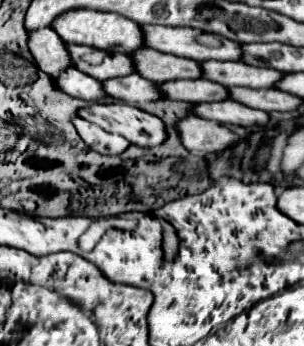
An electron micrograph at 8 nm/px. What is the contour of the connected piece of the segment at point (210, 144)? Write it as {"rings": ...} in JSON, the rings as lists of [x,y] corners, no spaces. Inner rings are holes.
{"rings":[[[183,117],[181,121],[177,121],[175,129],[179,133],[183,147],[201,157],[209,153],[219,153],[225,147],[231,147],[233,143],[241,141],[239,135],[227,131],[219,123],[199,117]]]}

